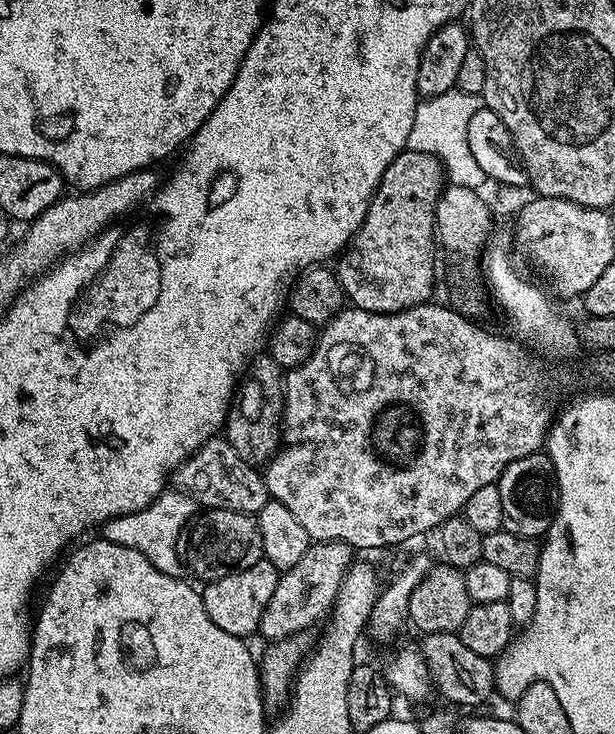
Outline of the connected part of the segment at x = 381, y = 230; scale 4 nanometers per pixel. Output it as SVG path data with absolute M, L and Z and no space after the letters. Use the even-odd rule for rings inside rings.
M405 150L386 166L362 226L334 264L351 307L367 312L401 312L433 299L438 254L435 207L445 185L445 166L428 153Z

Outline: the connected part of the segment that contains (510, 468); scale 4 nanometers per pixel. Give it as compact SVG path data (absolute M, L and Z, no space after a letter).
M543 451L518 458L502 470L496 481L498 494L502 497L502 529L510 534L540 538L548 531L556 515L556 481L552 475L552 464Z

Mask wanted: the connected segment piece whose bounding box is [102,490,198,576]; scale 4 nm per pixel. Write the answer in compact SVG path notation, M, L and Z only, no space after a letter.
M165 490L150 506L134 514L126 514L109 520L103 525L102 536L110 542L118 542L118 546L130 546L130 550L138 550L138 554L142 554L142 558L146 558L154 567L162 570L162 574L180 576L182 552L180 556L176 547L180 544L180 535L183 532L185 535L186 529L193 523L197 512L198 505L191 496L179 490Z

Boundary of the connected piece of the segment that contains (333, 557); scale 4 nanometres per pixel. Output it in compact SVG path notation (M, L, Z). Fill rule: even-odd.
M340 540L309 543L302 559L294 562L294 566L281 571L274 595L270 598L266 610L262 610L259 635L265 636L265 641L275 642L307 633L307 628L314 627L316 623L319 625L329 615L338 590L348 573L348 567L352 563L354 549Z

